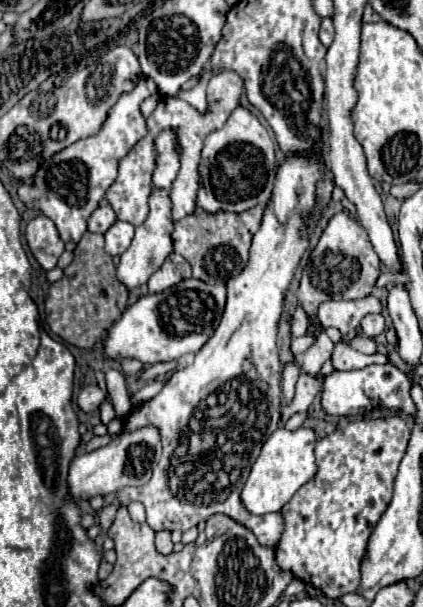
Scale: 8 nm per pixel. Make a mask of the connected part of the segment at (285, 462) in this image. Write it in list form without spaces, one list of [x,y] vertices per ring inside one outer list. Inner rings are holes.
[[[280,426],[262,446],[258,460],[252,466],[252,472],[242,490],[242,502],[252,514],[268,514],[278,512],[282,506],[296,494],[300,486],[304,486],[316,474],[314,462],[314,446],[316,446],[316,432],[312,428],[296,428],[286,430]]]

